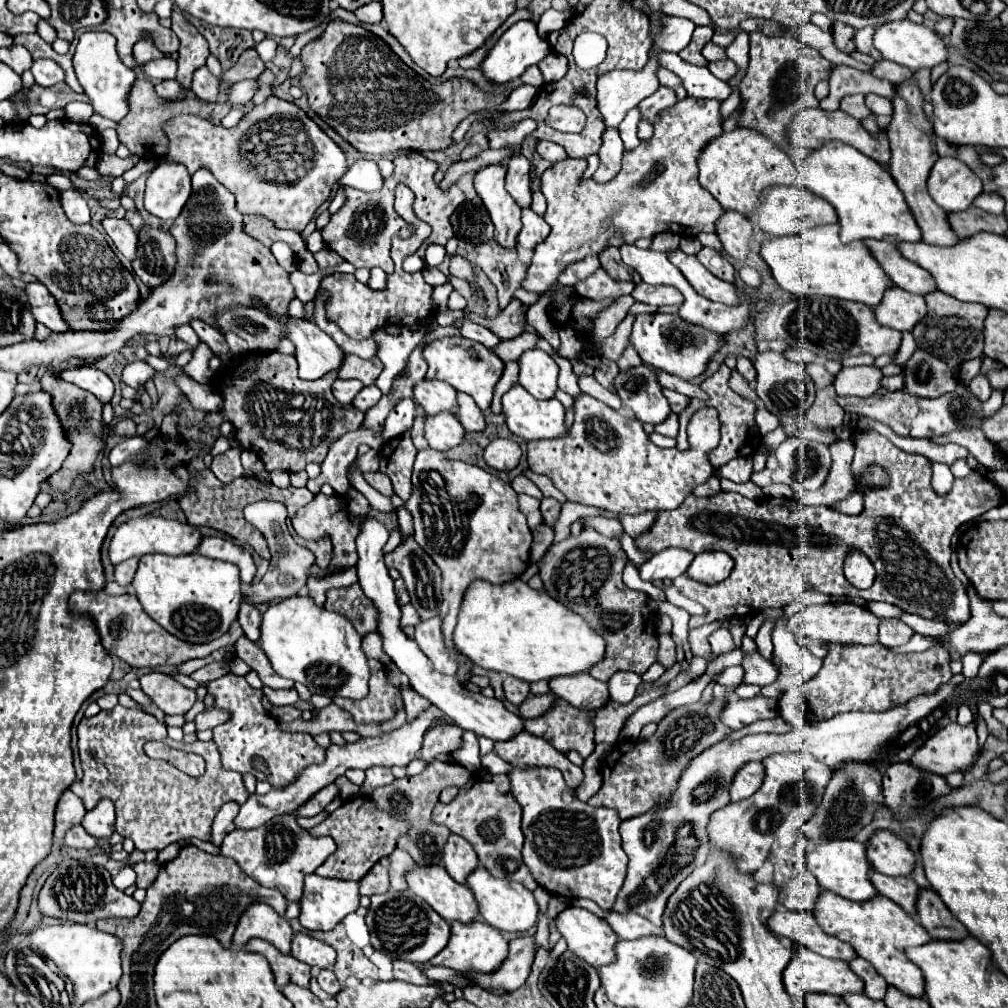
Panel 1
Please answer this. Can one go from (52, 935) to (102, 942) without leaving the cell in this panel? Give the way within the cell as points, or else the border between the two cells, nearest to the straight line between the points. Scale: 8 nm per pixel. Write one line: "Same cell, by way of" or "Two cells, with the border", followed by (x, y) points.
Same cell, by way of (77, 944)

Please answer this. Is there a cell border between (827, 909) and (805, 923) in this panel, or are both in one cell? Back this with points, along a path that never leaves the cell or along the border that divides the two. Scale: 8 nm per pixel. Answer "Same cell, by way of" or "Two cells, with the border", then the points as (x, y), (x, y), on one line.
Two cells, with the border (812, 913), (818, 925), (828, 935), (833, 935), (840, 939), (840, 941), (849, 943), (857, 953), (857, 956)

